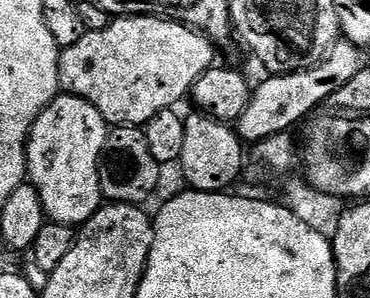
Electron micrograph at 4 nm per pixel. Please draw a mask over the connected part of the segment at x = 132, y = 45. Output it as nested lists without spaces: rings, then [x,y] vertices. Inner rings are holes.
[[[117,17],[101,31],[87,32],[73,47],[60,52],[59,83],[64,94],[93,103],[108,126],[142,127],[157,111],[175,109],[178,101],[190,94],[197,79],[216,64],[215,49],[204,33],[180,21],[165,21],[161,17]]]

